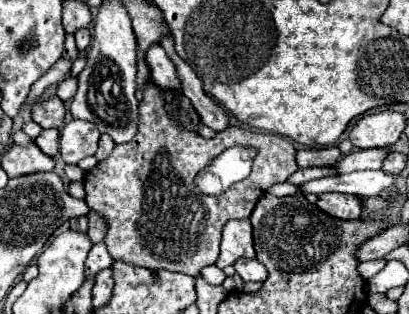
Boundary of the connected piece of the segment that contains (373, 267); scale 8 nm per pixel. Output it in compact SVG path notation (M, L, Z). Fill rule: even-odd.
M379 259L379 261L365 261L365 263L359 265L359 271L361 271L361 275L363 275L365 279L371 279L373 275L377 275L377 273L385 267L385 263L387 263L387 261L383 261L383 259Z

